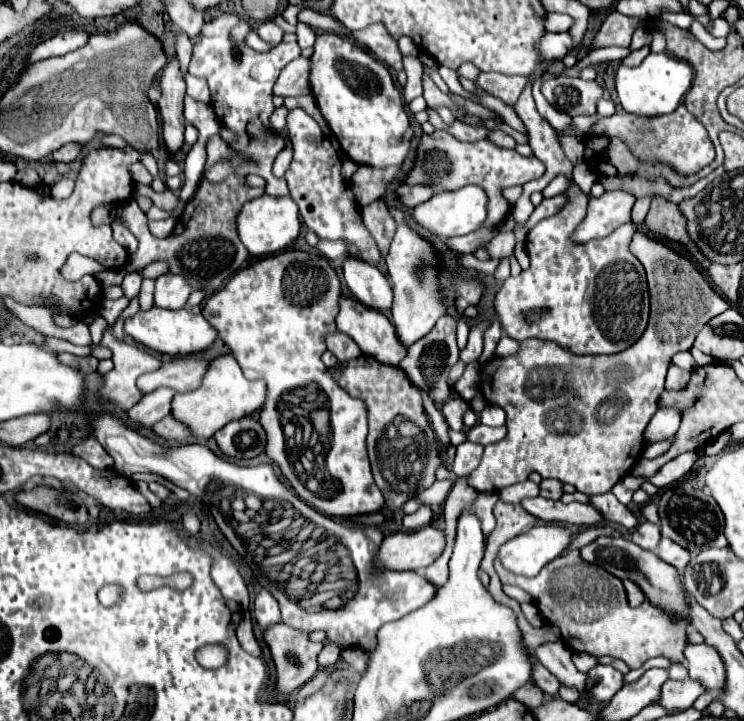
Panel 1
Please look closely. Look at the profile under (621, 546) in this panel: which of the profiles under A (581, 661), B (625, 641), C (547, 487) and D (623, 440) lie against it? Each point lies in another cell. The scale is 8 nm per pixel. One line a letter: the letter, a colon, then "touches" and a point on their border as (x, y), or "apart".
A: apart
B: touches (598, 566)
C: apart
D: apart

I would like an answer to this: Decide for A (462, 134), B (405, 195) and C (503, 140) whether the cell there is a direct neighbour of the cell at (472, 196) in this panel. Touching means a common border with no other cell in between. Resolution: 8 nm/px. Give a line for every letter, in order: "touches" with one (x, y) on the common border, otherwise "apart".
A: apart
B: touches (424, 201)
C: apart

